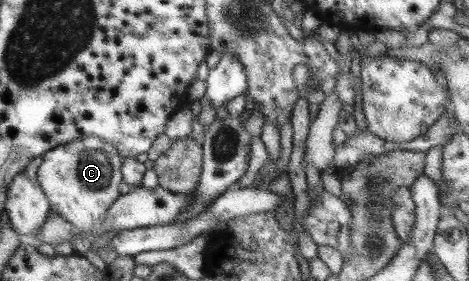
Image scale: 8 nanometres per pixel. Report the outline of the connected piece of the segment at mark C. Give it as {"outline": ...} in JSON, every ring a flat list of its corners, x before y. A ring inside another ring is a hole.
{"outline":[[80,136,44,152,37,168,37,181,51,210,68,220,72,228,84,232,91,243,102,236,100,220,106,208,121,195,118,191,122,182,120,157,112,144,94,136]]}

